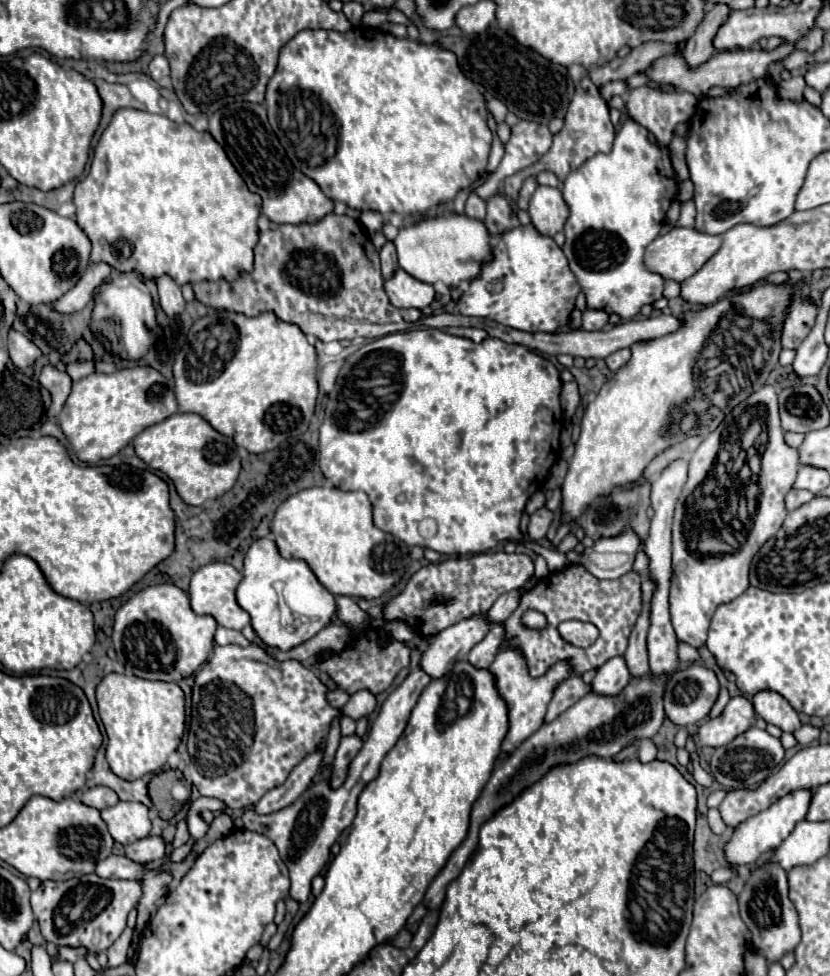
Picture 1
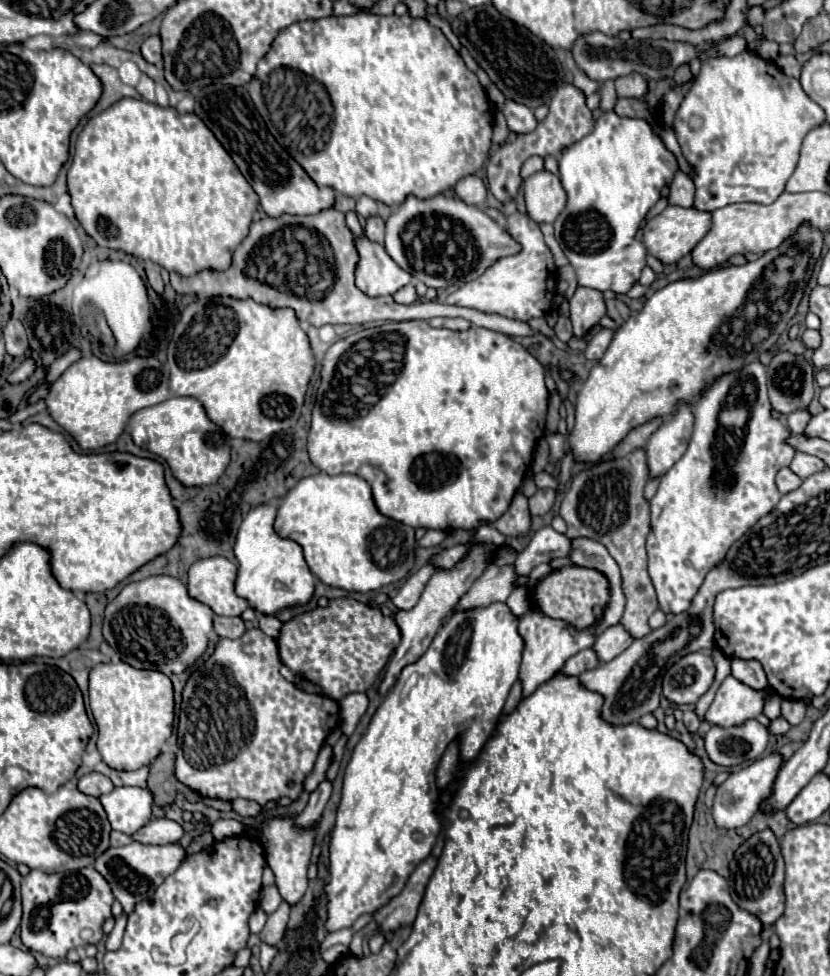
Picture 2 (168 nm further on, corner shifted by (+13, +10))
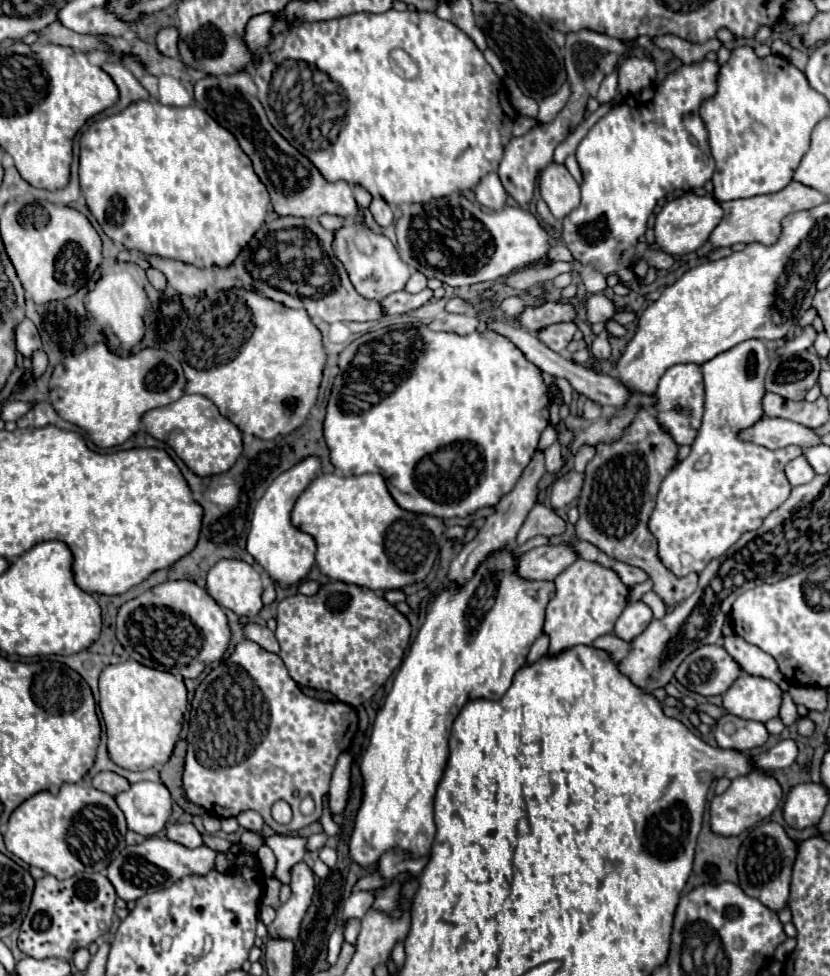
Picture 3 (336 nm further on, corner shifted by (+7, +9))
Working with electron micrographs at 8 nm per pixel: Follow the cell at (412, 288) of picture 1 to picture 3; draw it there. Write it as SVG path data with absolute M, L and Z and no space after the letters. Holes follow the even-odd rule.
M348 220L342 228L334 232L332 248L336 250L336 260L340 260L348 272L354 290L368 300L384 300L388 294L404 290L410 270L398 256L394 244L384 234L374 234L362 222Z

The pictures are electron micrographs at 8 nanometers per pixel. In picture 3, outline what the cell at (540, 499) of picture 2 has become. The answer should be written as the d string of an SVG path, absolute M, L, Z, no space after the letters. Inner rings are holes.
M570 470L562 478L558 478L550 488L552 508L558 510L564 506L570 506L572 500L576 500L580 496L582 484L584 484L584 472L576 472L576 470Z

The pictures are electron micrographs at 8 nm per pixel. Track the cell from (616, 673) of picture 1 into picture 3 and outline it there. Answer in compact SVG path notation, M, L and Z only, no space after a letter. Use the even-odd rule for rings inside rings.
M644 602L638 604L628 604L626 610L622 612L622 616L618 618L616 626L614 626L614 634L620 636L622 640L634 640L640 632L644 632L644 628L650 624L652 620L652 610L650 606L646 606Z

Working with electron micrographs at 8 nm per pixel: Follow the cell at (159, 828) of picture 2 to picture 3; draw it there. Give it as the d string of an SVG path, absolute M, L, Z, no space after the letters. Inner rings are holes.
M168 824L166 836L178 844L188 846L188 848L198 848L204 844L200 832L192 824Z

